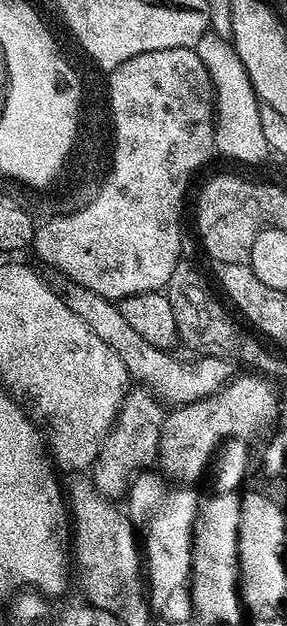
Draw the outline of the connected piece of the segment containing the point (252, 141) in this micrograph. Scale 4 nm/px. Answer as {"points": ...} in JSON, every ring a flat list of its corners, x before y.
{"points":[[208,33,199,40,197,50,201,61,207,67,211,84,215,86,215,151,227,159,236,159,239,163,259,163,269,148,261,130,260,100,250,86,235,87,235,75,243,75,243,66,235,57,235,48,226,39,214,33]]}

